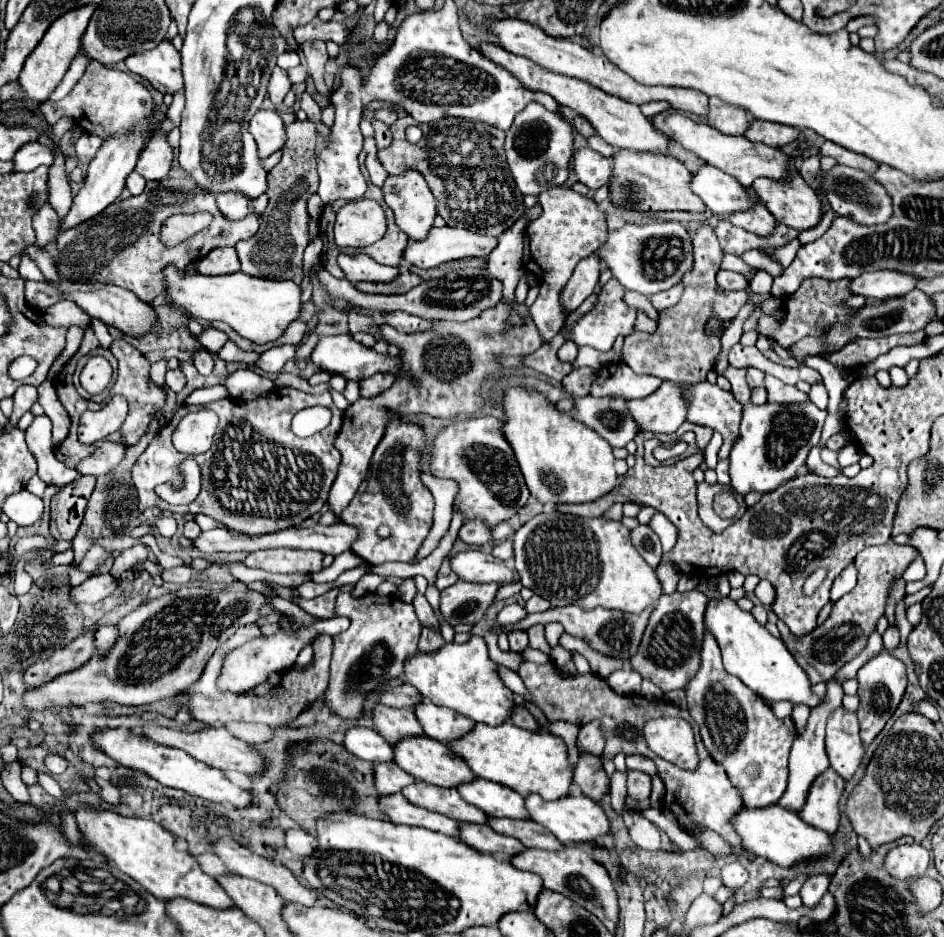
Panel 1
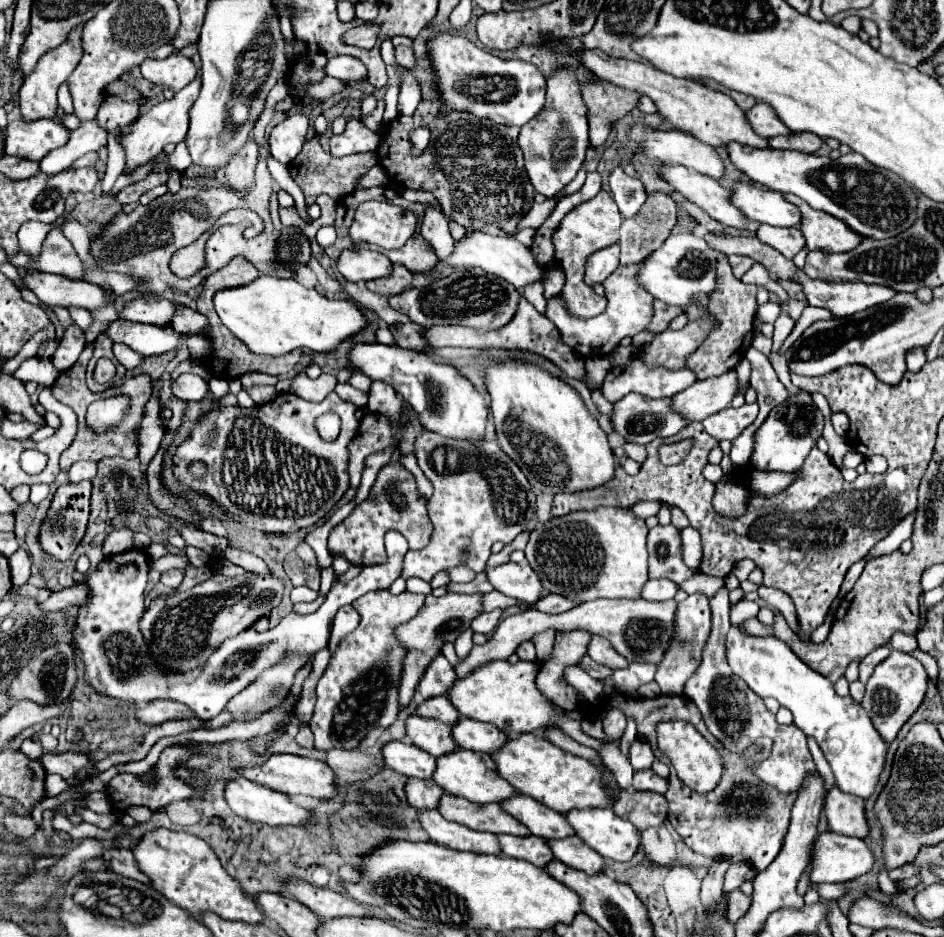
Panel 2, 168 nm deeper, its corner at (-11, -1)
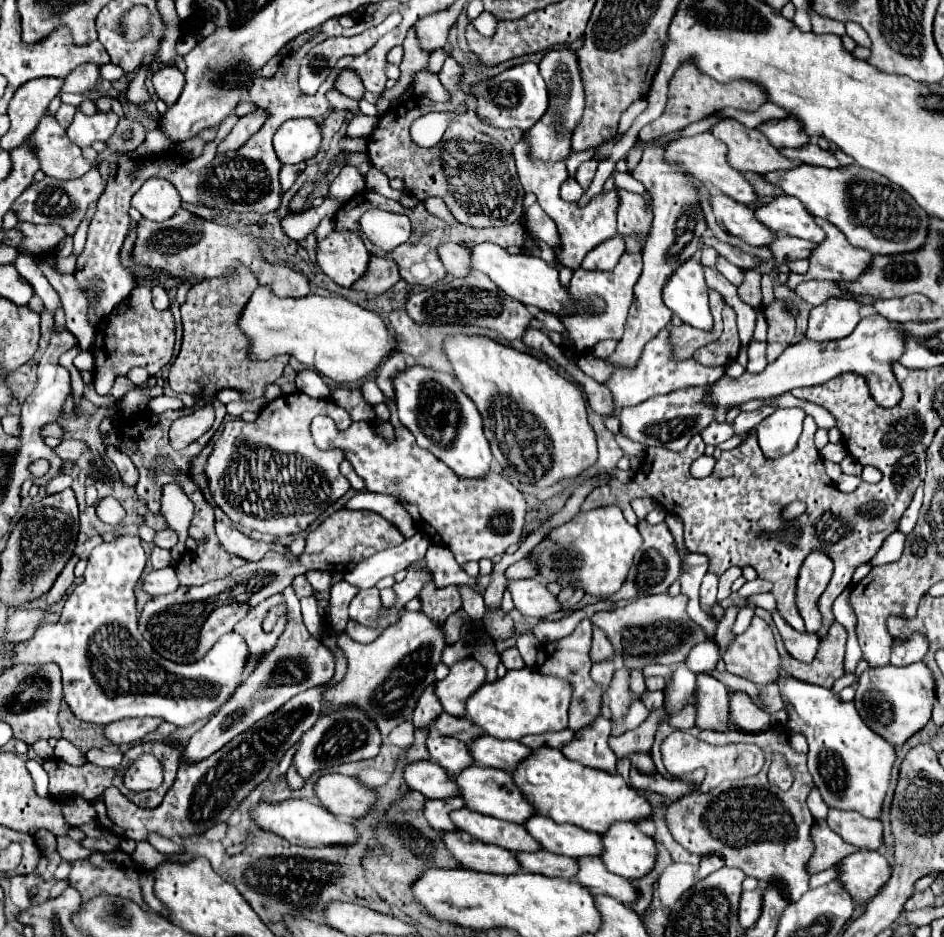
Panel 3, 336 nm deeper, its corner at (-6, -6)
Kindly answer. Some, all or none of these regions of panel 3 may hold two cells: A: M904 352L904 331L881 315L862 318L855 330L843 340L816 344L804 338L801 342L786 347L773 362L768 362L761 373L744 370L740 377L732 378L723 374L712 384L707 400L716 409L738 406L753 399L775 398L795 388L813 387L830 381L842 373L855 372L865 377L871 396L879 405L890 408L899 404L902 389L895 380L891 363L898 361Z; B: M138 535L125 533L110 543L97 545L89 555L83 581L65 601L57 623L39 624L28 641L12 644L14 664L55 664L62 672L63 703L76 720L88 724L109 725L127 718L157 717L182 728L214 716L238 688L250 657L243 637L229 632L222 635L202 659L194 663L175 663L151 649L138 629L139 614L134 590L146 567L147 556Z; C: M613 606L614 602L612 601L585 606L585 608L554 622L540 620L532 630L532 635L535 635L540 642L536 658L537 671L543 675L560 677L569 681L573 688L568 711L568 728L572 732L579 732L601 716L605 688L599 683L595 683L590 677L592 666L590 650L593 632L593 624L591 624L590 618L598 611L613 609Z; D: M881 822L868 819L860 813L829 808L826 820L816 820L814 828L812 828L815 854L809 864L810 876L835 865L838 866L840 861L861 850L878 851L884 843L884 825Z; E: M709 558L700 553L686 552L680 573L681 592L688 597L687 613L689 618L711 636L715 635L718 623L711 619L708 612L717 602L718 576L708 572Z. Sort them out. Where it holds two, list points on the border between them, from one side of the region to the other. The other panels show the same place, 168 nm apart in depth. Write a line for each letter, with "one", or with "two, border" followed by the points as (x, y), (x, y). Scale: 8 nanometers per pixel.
A: one
B: one
C: two, border (589, 618), (584, 617), (565, 636), (540, 644)
D: two, border (826, 820), (825, 822), (828, 826), (843, 840), (861, 849)
E: two, border (707, 571), (699, 585), (699, 603), (707, 612)

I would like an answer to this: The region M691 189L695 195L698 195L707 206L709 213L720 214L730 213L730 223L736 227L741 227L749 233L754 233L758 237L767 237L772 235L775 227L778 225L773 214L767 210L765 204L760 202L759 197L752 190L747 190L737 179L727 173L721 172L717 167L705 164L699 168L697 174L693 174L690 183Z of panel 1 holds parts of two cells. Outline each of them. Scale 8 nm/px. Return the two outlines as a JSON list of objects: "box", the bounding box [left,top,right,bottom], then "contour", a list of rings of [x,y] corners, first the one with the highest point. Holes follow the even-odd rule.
[{"box":[690,164,761,214],"contour":[[[708,164],[693,174],[690,186],[712,214],[749,211],[761,203],[751,189],[745,189],[733,176]]]},{"box":[730,203,778,237],"contour":[[[762,203],[754,206],[752,210],[733,213],[730,217],[732,225],[741,227],[741,229],[745,229],[749,233],[754,233],[758,237],[772,235],[775,227],[778,225],[773,214]]]}]

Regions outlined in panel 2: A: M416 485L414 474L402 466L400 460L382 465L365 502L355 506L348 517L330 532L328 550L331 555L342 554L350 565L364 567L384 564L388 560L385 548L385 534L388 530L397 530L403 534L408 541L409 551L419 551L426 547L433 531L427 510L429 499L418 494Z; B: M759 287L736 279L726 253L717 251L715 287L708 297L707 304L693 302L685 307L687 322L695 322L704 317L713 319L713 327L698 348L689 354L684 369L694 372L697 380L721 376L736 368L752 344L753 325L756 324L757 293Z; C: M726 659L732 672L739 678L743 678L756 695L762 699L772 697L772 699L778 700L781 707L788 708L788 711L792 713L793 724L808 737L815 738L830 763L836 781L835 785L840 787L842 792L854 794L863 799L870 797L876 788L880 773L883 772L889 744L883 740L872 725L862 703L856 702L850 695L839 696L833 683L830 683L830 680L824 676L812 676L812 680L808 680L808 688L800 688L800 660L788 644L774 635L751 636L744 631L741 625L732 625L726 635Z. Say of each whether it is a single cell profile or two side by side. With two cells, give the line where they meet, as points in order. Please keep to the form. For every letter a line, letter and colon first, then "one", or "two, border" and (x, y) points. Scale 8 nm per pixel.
A: one
B: one
C: one

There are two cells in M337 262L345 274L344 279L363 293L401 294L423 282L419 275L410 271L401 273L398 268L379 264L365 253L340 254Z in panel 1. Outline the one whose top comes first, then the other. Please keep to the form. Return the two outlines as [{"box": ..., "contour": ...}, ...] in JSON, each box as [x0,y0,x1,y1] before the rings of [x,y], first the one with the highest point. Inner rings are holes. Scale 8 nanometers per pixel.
[{"box":[337,253,399,284],"contour":[[[347,253],[337,256],[337,264],[343,270],[345,278],[352,284],[361,281],[385,282],[393,281],[399,275],[399,269],[388,267],[369,258],[365,253],[348,255]]]},{"box":[354,271,423,294],"contour":[[[407,271],[405,273],[399,272],[399,275],[393,279],[393,281],[385,282],[372,282],[372,281],[361,281],[355,283],[354,286],[358,291],[369,294],[401,294],[417,287],[419,283],[422,283],[423,279]]]}]

